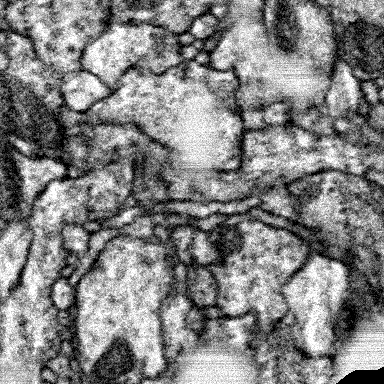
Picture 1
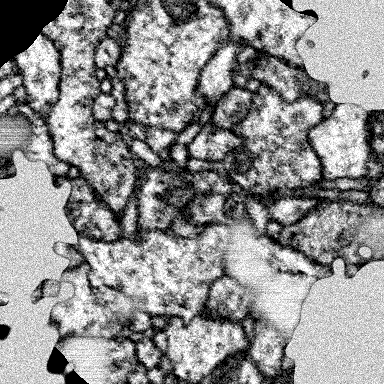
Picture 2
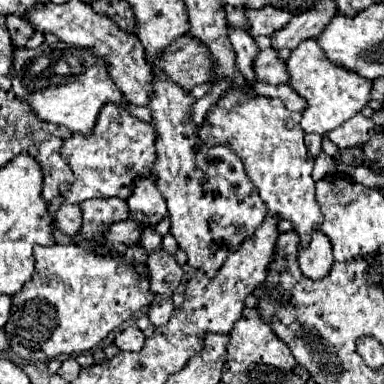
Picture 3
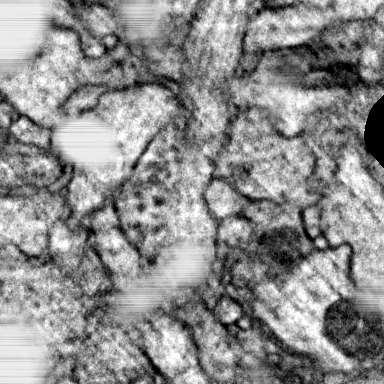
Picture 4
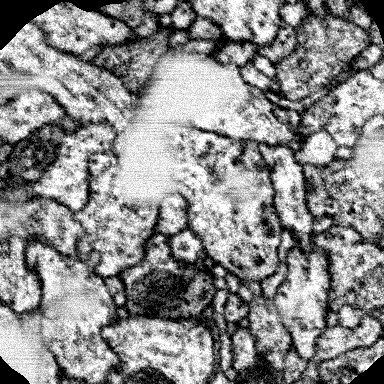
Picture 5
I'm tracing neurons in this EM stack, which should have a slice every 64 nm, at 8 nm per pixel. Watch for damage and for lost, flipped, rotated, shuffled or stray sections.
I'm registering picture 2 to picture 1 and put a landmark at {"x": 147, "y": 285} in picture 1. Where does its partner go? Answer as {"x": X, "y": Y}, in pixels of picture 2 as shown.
{"x": 182, "y": 90}

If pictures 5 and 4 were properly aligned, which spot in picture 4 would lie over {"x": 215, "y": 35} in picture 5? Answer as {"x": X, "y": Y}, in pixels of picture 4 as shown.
{"x": 77, "y": 82}

